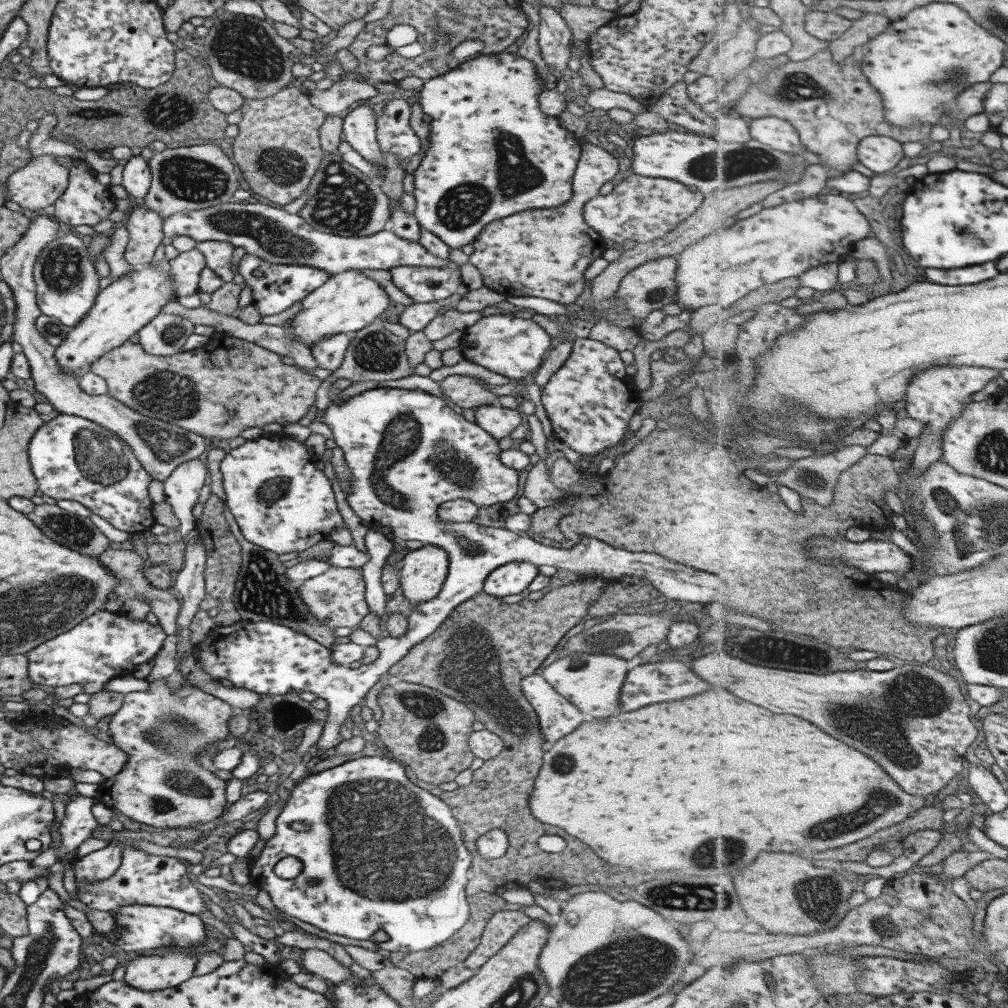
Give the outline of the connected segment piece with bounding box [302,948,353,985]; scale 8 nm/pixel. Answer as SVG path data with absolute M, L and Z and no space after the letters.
M316 948L302 949L302 961L308 973L312 973L331 985L351 979L351 970L342 966L328 952Z

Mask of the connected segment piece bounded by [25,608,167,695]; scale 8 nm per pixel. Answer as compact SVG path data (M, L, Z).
M101 608L74 628L25 653L28 677L35 684L49 687L82 685L85 694L94 695L104 689L106 682L117 676L130 675L137 666L153 658L162 648L166 636L159 624L150 624L145 619L132 620L121 611L113 613Z

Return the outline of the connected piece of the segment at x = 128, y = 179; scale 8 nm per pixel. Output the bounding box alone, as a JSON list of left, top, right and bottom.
[119,155,151,200]

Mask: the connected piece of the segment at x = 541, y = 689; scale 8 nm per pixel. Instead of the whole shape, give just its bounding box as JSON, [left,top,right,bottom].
[521,673,582,744]

